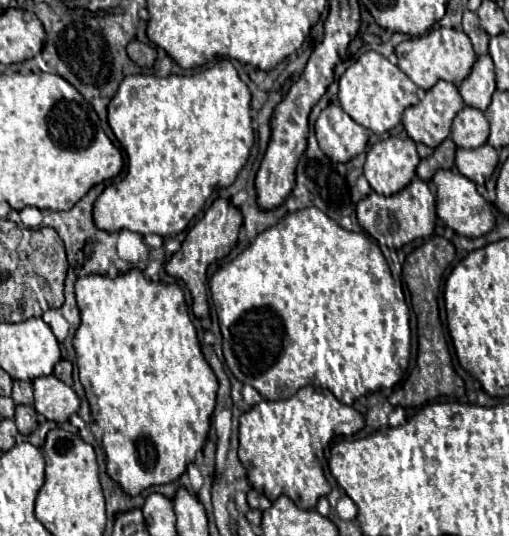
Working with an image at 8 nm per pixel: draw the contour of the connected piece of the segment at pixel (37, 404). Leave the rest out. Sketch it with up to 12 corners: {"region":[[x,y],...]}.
{"region":[[54,376],[36,378],[34,408],[64,424],[80,408]]}

